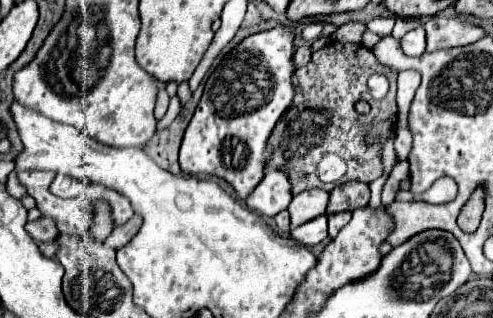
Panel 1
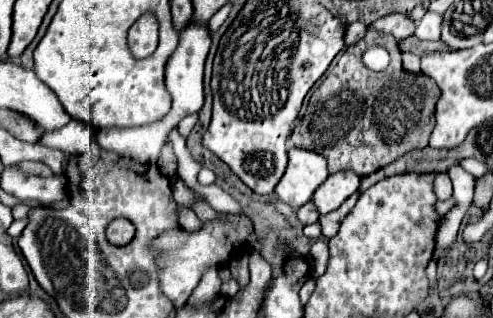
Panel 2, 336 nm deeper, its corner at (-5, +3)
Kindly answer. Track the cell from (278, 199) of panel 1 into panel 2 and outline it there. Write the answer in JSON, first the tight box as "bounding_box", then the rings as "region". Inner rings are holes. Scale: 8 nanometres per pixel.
{"bounding_box":[275,148,329,208],"region":[[[291,148],[289,150],[289,166],[281,178],[281,182],[275,188],[275,194],[281,202],[299,208],[307,204],[315,192],[317,186],[321,186],[329,176],[327,160],[325,156],[303,150],[303,148]]]}

